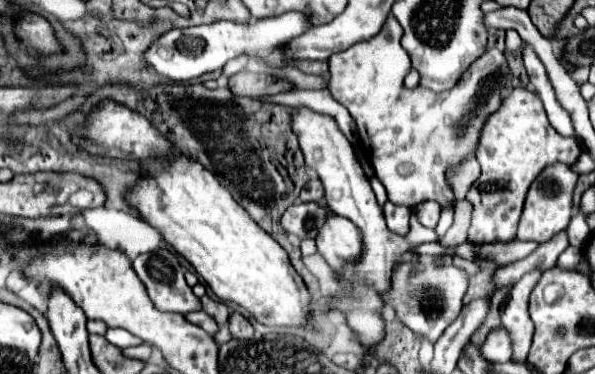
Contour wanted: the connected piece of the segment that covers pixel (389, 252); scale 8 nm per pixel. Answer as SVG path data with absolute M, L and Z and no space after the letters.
M299 107L293 113L293 131L299 137L299 145L301 145L301 151L305 155L307 167L311 167L319 175L319 179L325 187L325 201L327 201L329 209L333 209L333 213L353 221L363 233L363 241L365 241L363 255L359 257L357 265L347 265L343 269L343 273L339 275L343 281L349 281L353 285L351 295L339 297L339 309L345 313L347 325L355 333L357 341L365 349L369 349L371 345L381 341L383 335L385 335L383 317L381 317L383 301L379 299L377 293L381 289L383 291L389 289L393 265L403 261L405 255L409 255L409 249L413 245L437 239L437 233L435 233L435 229L423 227L415 219L415 207L411 207L413 219L411 219L411 231L409 231L407 237L399 237L399 235L395 235L387 229L385 219L383 219L383 209L377 205L377 199L375 199L375 193L369 185L367 175L363 173L363 169L361 169L361 165L359 165L359 161L353 153L351 143L345 139L345 135L339 131L337 123L331 117L313 113L307 107Z

